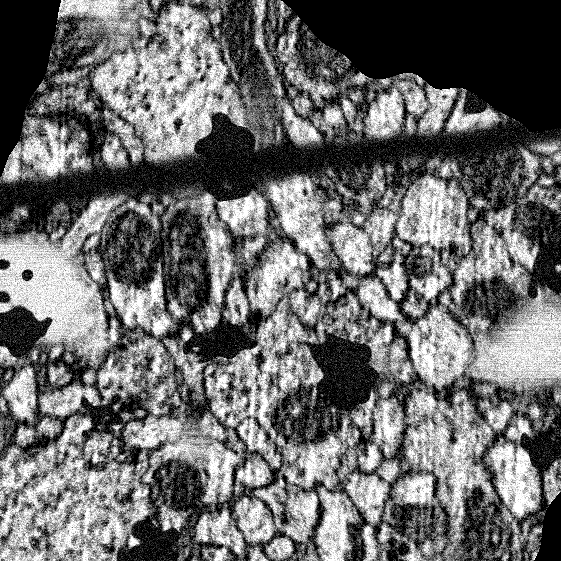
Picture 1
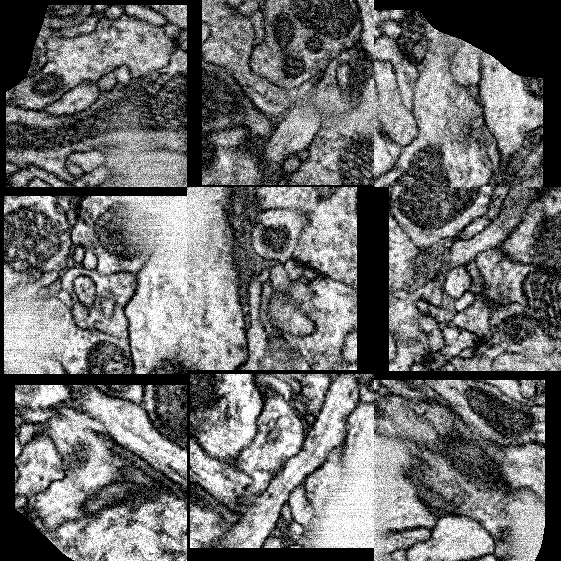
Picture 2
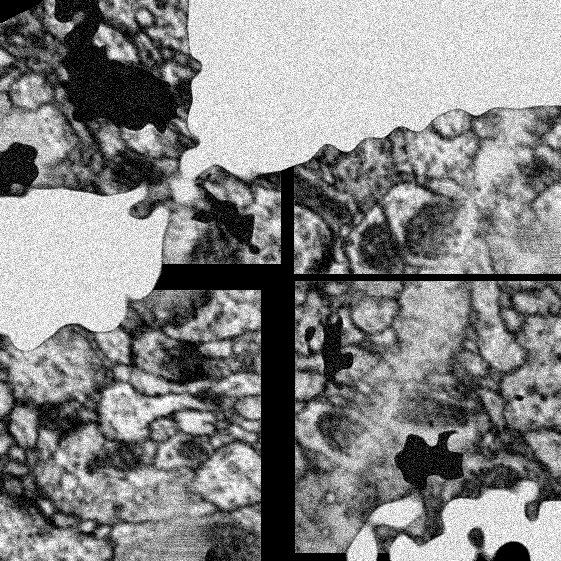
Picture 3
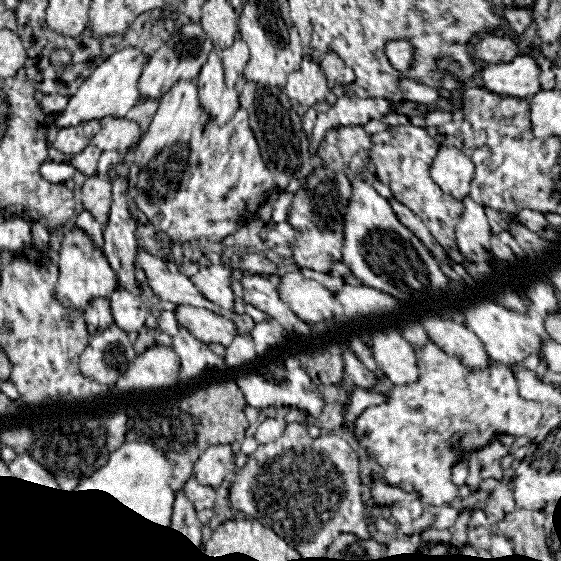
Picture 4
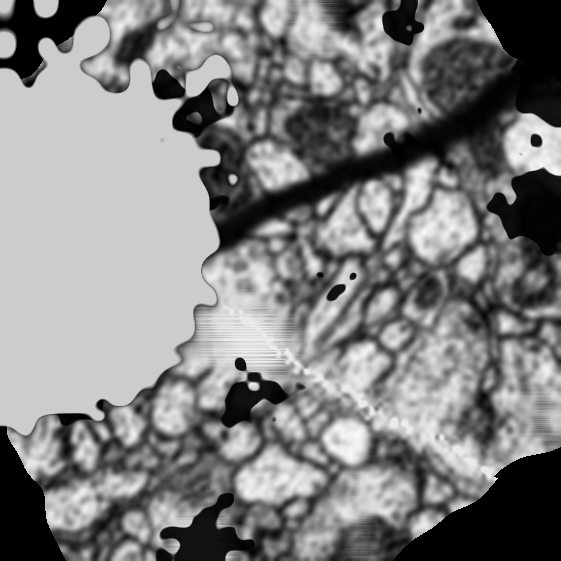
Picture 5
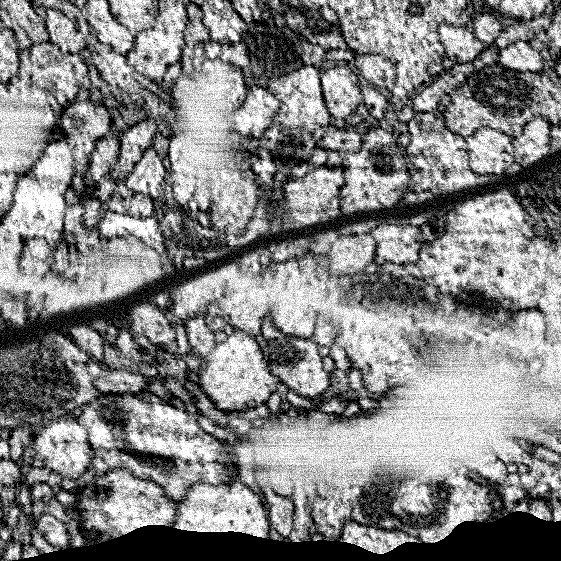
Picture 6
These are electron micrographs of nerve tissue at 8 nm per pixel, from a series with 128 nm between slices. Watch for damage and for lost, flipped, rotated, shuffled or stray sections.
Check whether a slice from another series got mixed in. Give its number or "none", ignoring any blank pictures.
2

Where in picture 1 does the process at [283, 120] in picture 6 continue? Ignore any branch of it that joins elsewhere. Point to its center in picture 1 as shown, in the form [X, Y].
[193, 471]

